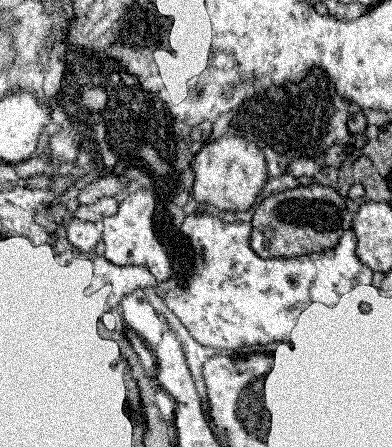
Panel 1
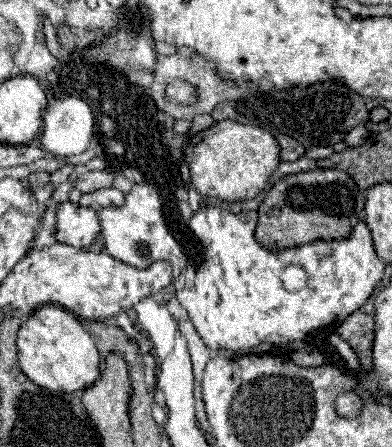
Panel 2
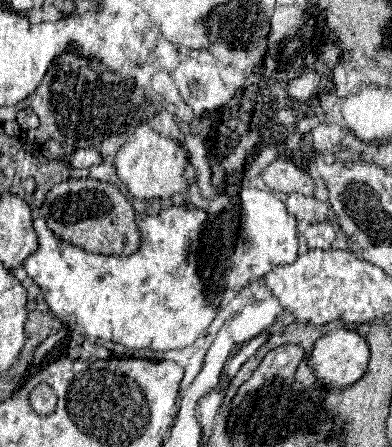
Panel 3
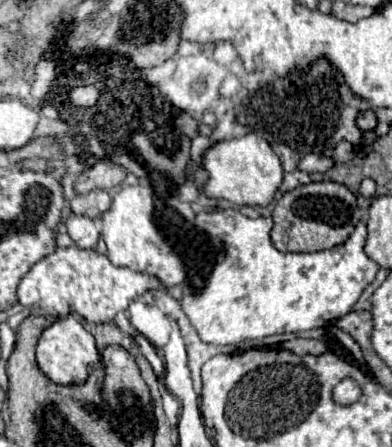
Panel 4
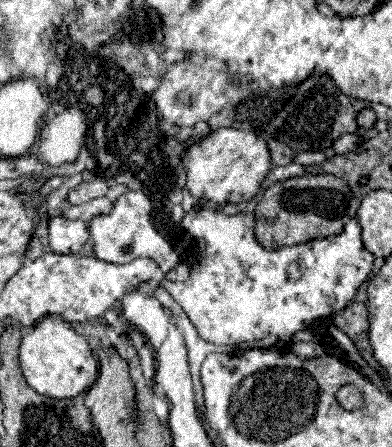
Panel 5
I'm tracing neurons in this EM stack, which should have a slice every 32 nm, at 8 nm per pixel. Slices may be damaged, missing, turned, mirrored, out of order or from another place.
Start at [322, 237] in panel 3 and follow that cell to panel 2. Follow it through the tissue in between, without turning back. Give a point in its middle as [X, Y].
[78, 224]

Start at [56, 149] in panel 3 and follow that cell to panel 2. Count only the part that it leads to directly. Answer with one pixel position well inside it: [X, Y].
[357, 136]

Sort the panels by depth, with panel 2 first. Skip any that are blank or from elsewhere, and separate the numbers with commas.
2, 5, 1, 4, 3

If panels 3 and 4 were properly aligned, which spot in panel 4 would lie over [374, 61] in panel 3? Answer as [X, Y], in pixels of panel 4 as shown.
[3, 80]

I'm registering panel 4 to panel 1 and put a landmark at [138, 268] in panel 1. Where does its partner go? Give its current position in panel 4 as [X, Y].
[144, 273]

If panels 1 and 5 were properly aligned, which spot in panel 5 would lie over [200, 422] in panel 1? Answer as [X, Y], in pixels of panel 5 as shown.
[194, 422]

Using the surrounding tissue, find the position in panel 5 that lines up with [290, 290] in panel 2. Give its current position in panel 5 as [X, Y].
[292, 283]

